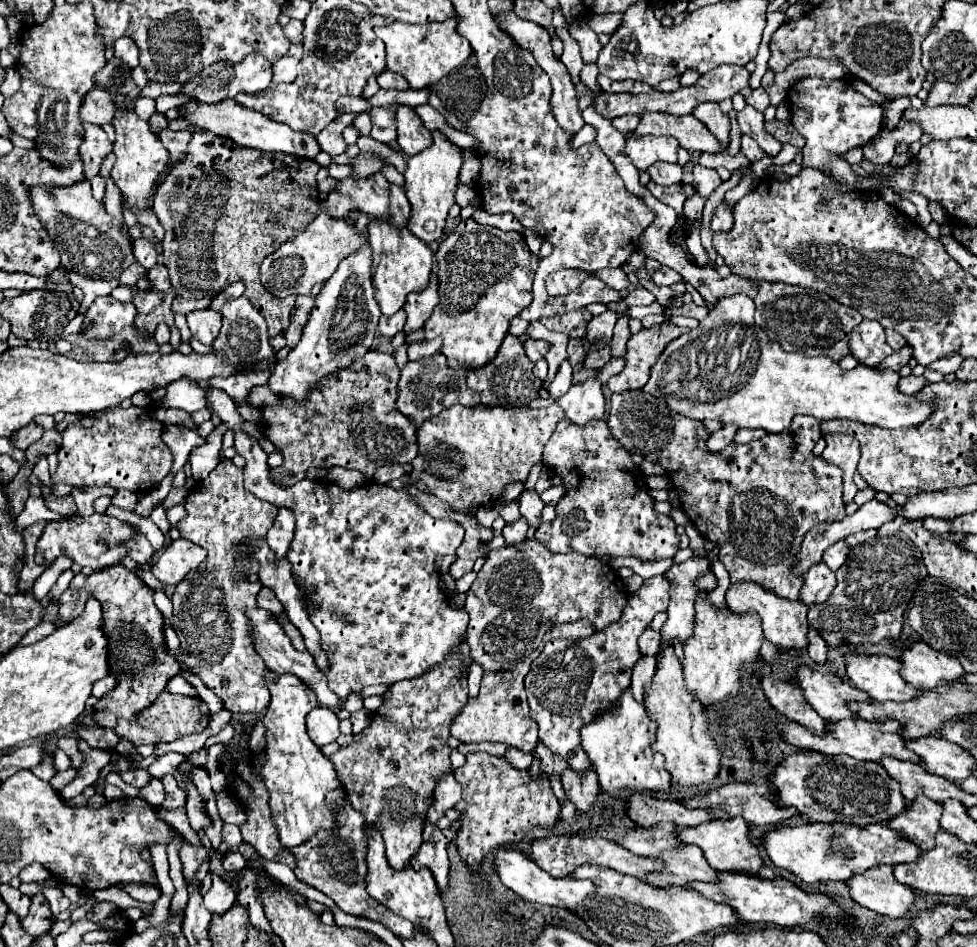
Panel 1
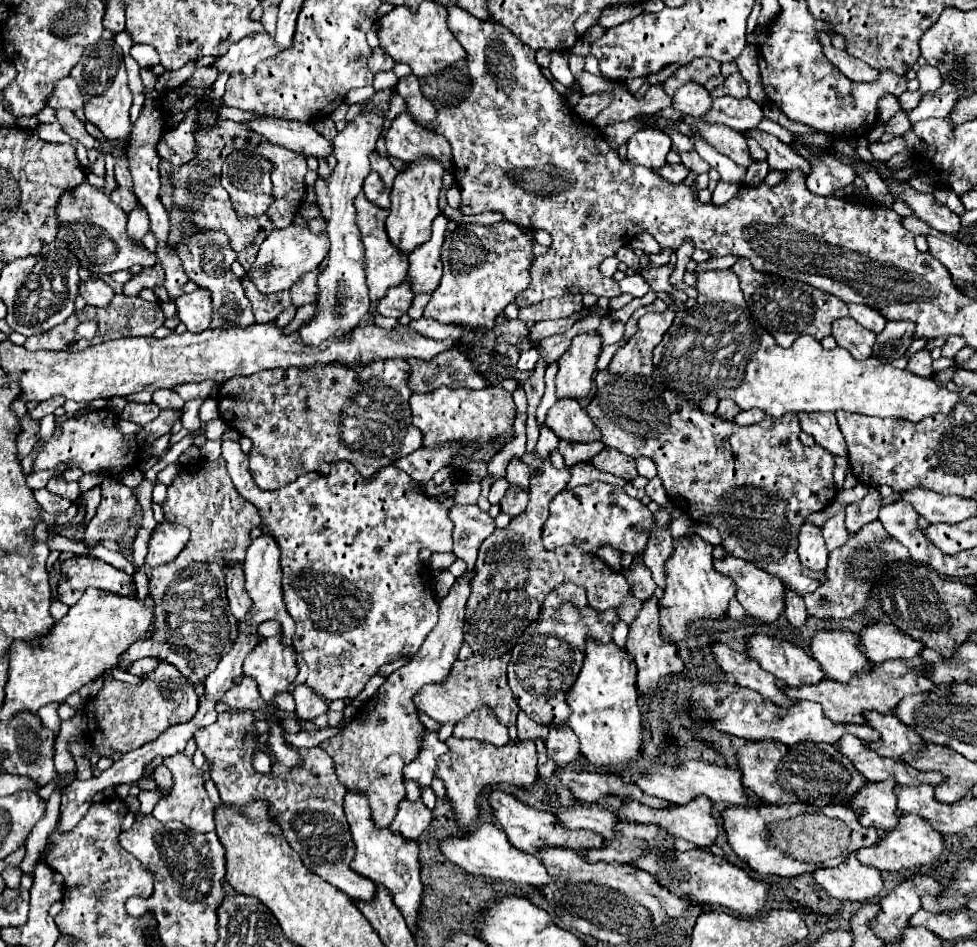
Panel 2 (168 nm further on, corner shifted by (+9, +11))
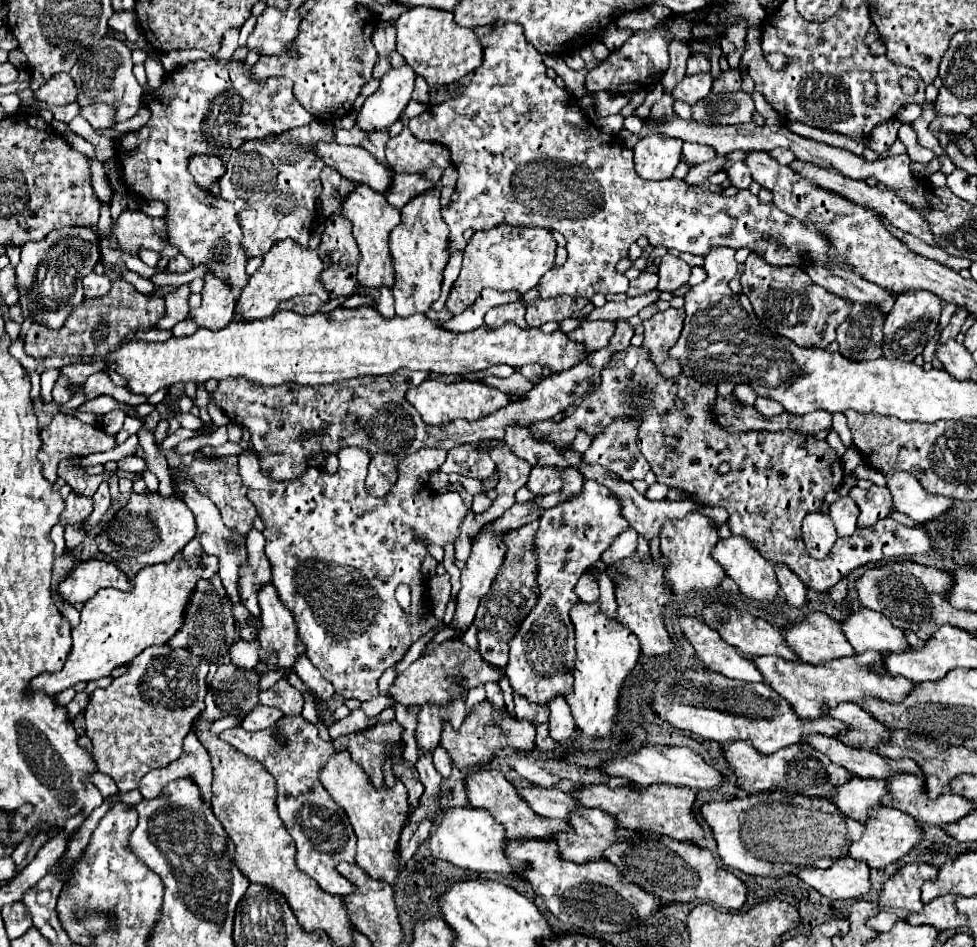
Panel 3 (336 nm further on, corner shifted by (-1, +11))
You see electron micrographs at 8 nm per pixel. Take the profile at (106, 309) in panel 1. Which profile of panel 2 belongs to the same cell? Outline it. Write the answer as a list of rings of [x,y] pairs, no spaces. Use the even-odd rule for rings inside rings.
[[[88,278],[80,282],[78,292],[90,306],[100,306],[100,308],[104,308],[104,304],[108,304],[108,300],[112,300],[114,296],[114,290],[102,278],[96,278],[96,280]]]

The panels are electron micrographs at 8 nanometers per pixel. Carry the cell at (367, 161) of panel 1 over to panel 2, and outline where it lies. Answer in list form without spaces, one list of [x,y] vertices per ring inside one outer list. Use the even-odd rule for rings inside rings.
[[[386,88],[380,92],[374,92],[362,106],[362,112],[346,124],[342,132],[332,140],[334,144],[334,156],[336,156],[336,168],[330,176],[328,194],[332,200],[332,216],[328,220],[328,238],[330,238],[330,252],[328,252],[328,264],[318,276],[318,306],[320,312],[306,322],[300,328],[300,336],[306,344],[320,344],[328,340],[328,336],[340,336],[340,332],[352,330],[356,324],[360,324],[360,318],[368,312],[370,298],[368,288],[364,280],[364,248],[360,244],[360,232],[356,228],[354,220],[354,198],[362,192],[362,184],[366,176],[370,174],[370,152],[374,150],[374,144],[384,128],[384,114],[390,108],[394,90]]]

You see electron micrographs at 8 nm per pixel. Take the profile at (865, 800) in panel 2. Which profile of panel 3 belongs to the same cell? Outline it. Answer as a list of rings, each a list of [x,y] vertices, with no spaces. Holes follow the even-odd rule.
[[[854,776],[850,782],[846,782],[842,788],[838,788],[832,802],[838,806],[838,810],[858,822],[868,820],[868,812],[882,806],[886,784],[884,780],[874,778],[858,778]]]

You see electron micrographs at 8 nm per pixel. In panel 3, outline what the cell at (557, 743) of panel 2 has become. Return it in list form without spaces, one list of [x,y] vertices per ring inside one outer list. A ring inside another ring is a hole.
[[[562,696],[554,698],[550,704],[550,736],[558,742],[558,744],[564,744],[568,742],[574,732],[576,732],[576,724],[574,724],[574,718],[570,714],[570,706],[566,704],[566,700]]]

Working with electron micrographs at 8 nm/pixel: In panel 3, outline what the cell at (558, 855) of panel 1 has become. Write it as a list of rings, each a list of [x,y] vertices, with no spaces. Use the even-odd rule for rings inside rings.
[[[480,770],[466,782],[466,786],[468,786],[468,800],[470,800],[470,804],[474,808],[488,810],[494,816],[494,820],[504,824],[508,840],[530,840],[530,838],[552,840],[560,832],[570,832],[570,824],[568,822],[564,822],[564,820],[550,820],[550,818],[544,818],[544,816],[536,814],[528,806],[528,802],[524,798],[520,798],[518,790],[502,776],[502,772]]]

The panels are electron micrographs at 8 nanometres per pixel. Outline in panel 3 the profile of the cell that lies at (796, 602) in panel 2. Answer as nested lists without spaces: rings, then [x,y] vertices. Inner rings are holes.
[[[776,566],[776,576],[778,576],[778,582],[780,582],[780,588],[782,592],[786,594],[786,602],[794,608],[802,608],[806,606],[806,586],[800,582],[800,578],[790,572],[786,566]]]

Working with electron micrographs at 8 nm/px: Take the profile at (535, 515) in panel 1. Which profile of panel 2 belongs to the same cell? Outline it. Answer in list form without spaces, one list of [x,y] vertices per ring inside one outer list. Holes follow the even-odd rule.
[[[514,458],[508,462],[506,480],[508,480],[508,484],[516,484],[518,488],[528,486],[528,466],[522,462],[522,458]]]

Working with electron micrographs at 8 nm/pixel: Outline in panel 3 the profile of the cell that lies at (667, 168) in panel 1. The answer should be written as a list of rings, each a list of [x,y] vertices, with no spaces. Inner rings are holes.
[[[716,156],[716,158],[710,160],[710,162],[704,162],[704,164],[698,164],[698,166],[690,166],[690,170],[688,170],[688,174],[686,174],[684,180],[686,180],[688,184],[700,186],[706,178],[712,176],[712,172],[722,170],[722,166],[724,166],[724,156]]]

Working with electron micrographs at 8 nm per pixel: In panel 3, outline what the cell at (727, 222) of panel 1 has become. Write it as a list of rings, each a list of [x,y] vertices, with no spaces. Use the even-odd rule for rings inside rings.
[[[736,162],[732,168],[726,170],[728,172],[728,180],[732,182],[732,186],[736,186],[738,190],[742,188],[748,188],[750,182],[752,182],[752,176],[750,176],[750,170],[742,164],[742,162]]]

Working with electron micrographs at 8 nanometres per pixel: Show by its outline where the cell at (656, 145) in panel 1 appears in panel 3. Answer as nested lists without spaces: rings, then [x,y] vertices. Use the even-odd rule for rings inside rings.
[[[646,134],[634,146],[634,164],[636,172],[646,180],[666,180],[672,178],[672,172],[682,156],[680,140],[666,140],[666,136]]]

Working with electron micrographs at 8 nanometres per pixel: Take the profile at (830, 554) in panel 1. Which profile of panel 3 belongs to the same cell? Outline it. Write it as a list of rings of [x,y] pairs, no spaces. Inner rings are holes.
[[[840,498],[838,502],[830,504],[830,518],[836,526],[836,532],[838,532],[838,538],[846,538],[846,536],[852,536],[854,534],[854,528],[856,526],[856,518],[858,518],[858,506],[848,498]]]

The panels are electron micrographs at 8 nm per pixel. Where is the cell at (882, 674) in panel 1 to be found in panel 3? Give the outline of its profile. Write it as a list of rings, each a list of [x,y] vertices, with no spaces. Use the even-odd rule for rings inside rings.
[[[824,612],[808,614],[802,622],[784,628],[786,644],[808,664],[826,664],[826,660],[854,656],[840,622]]]

